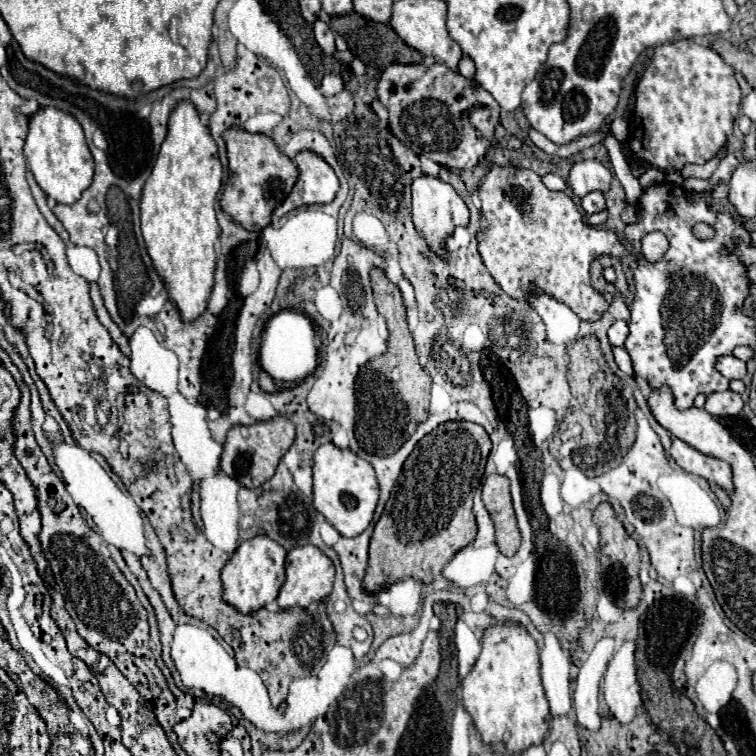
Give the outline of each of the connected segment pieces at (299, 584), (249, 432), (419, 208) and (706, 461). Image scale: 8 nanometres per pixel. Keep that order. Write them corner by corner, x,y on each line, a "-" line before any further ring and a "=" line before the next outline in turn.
302,545
288,553
286,557
286,581
278,595
280,609
292,607
308,607
314,601
324,601
334,583
334,563
328,555
324,555
316,545
=
276,415
268,421
256,421
248,427
234,425
228,431
228,437
224,443
220,467
226,475
234,477
240,485
258,487
274,475
276,465
280,463
282,455
290,449
292,441
294,441
294,425
290,419
284,419
282,415
=
422,175
412,183
412,217
414,217
414,225
416,229
424,235
426,243
440,255
444,255
444,241
446,237
454,231
454,227
458,225
468,225
468,207
462,201
462,197
454,191
454,187
450,183
444,183
440,177
432,177
432,175
=
672,439
672,449
670,455
674,457
674,461
688,473
704,477
708,483
716,483
718,487
722,487
726,493
734,491
732,485
732,469
726,461
716,459
716,457
708,457
704,453
700,453
698,449
686,445
680,439

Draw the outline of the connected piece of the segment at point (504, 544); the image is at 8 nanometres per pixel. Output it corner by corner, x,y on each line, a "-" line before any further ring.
490,475
482,487
482,501
496,525
496,543
504,555
514,555
520,547
520,529
512,511
510,481
504,475

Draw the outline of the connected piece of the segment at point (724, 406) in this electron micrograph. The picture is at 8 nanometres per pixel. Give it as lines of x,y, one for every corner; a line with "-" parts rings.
722,391
722,393
710,393
706,399
706,411
714,417
726,417
726,415
738,415
742,411
742,397
734,391

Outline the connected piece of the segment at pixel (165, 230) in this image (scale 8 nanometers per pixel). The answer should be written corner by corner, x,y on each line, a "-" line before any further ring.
184,99
170,113
168,135
162,143
154,169
142,189
142,203
140,203
142,235
146,241
148,255
152,257
152,263
158,269
162,281
168,283
168,295
176,303
184,321
194,321
198,315
204,313
214,285
214,267
216,267
214,241
220,235
214,203
220,185
222,185
222,163
218,157
218,145
212,139
208,125
202,123
194,103

